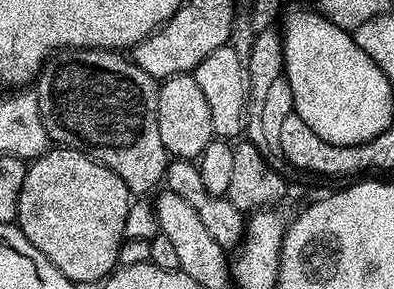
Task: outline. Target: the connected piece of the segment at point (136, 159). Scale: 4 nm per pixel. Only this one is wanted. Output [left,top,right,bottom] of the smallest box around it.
[36,49,168,197]

